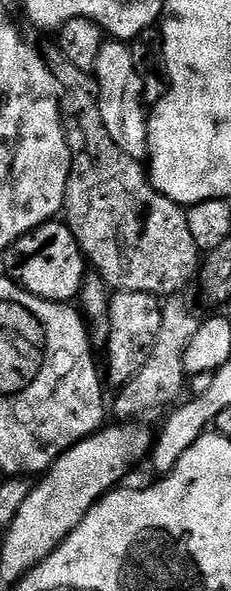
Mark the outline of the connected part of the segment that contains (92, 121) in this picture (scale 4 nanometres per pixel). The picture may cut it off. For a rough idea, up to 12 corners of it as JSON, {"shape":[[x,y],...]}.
{"shape":[[42,45],[71,151],[65,222],[112,289],[182,293],[186,211],[101,122],[99,84]]}

